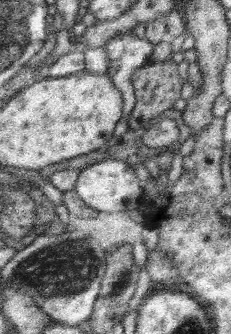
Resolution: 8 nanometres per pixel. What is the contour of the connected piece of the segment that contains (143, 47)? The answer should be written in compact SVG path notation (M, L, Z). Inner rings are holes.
M131 32L118 34L106 45L110 60L107 73L123 93L125 115L129 115L135 108L135 85L132 76L135 70L150 61L153 47L145 38L137 38Z

